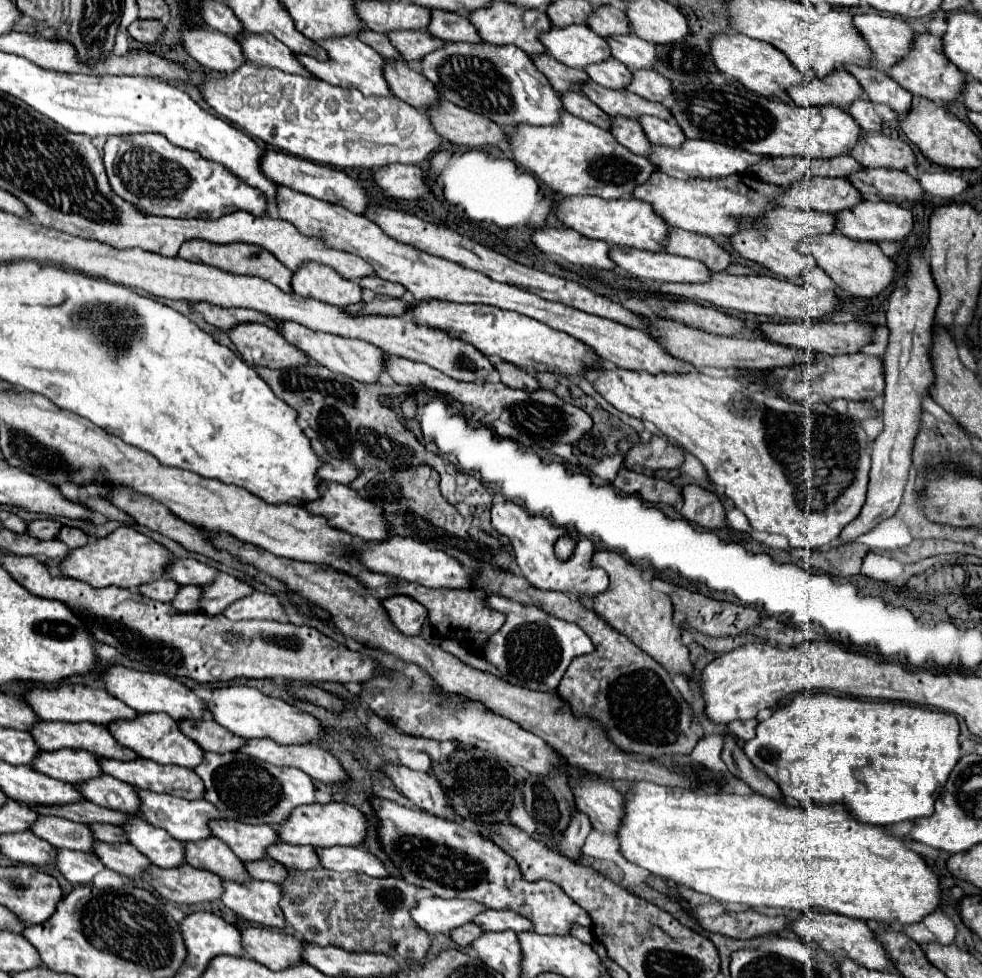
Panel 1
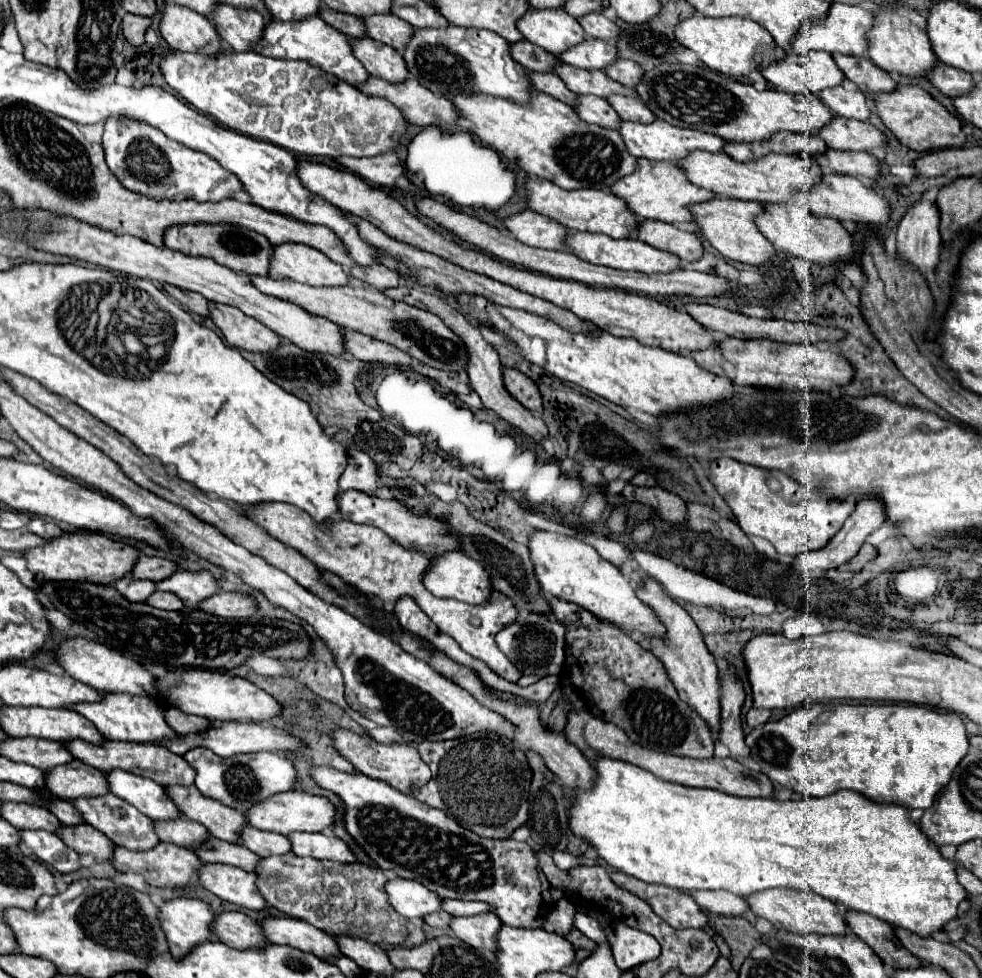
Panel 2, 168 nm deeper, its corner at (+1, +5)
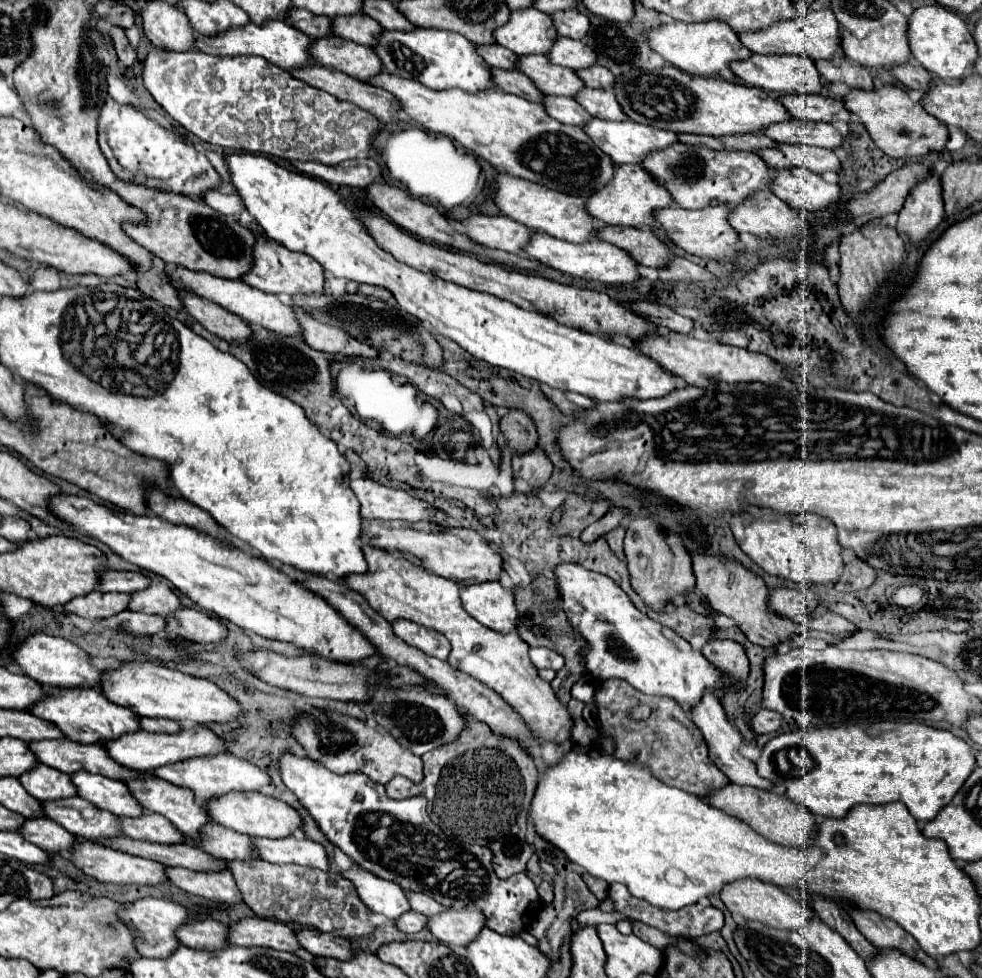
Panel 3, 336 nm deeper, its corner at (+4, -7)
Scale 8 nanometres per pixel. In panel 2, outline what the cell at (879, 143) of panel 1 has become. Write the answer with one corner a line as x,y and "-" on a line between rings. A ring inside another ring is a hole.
833,116
833,120
825,124
817,136
825,140
829,148
837,150
873,150
887,146
885,136
869,122
849,120
841,116

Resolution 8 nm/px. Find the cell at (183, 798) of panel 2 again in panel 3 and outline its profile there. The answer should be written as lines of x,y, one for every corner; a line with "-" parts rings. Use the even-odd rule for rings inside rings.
148,776
148,778
142,778
142,780
130,780
126,782
130,792
134,794
134,798
138,802
142,802
142,806
150,812
156,812
156,814
162,814
164,818
168,818
182,834
186,834
188,838
192,840
200,840
202,834
200,834
200,828
206,826
210,822
210,816
206,814
206,808
196,804
194,800
194,794
192,790
186,790
186,788
178,788
166,780
160,780
156,776

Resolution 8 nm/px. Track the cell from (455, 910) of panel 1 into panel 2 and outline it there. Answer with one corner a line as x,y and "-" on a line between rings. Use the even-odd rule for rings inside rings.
391,878
385,882
385,892
387,892
389,904
403,918
409,918
409,920
437,912
441,908
441,898
433,894
429,888
413,880

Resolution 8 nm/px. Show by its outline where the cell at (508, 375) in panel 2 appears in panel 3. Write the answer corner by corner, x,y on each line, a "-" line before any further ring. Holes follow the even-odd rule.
506,410
506,414
500,418
500,430
508,442
510,452
522,454
538,446
538,430
534,420
524,410

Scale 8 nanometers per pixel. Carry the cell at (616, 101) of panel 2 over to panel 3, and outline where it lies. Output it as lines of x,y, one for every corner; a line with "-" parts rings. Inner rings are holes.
584,88
576,98
590,114
602,120
628,120
626,114
622,114
622,106
618,106
618,100
614,98
614,92
608,90
594,90

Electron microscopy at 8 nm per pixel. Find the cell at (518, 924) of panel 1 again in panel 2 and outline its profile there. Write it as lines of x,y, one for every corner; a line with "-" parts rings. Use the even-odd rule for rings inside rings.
441,898
441,908
451,916
469,916
489,910
485,902
465,902
465,900
449,900
449,898

